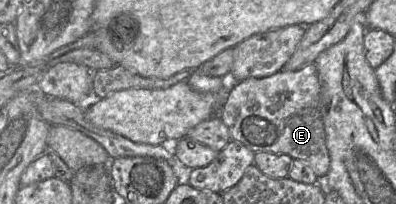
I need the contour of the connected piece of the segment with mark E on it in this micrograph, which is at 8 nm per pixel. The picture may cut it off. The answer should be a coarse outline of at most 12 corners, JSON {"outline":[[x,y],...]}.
{"outline":[[314,62],[234,83],[219,117],[254,153],[330,156]]}

